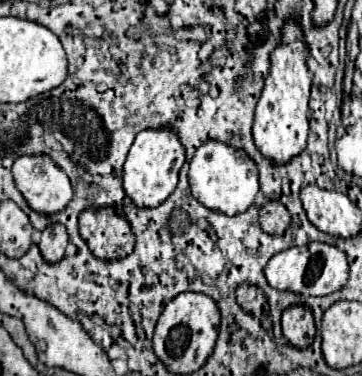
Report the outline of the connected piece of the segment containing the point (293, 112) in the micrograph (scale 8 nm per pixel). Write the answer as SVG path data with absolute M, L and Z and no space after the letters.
M286 21L282 29L282 45L272 51L270 75L254 109L252 139L258 151L274 165L286 165L306 149L308 137L308 99L312 75L306 67L306 45L300 39L298 25Z

